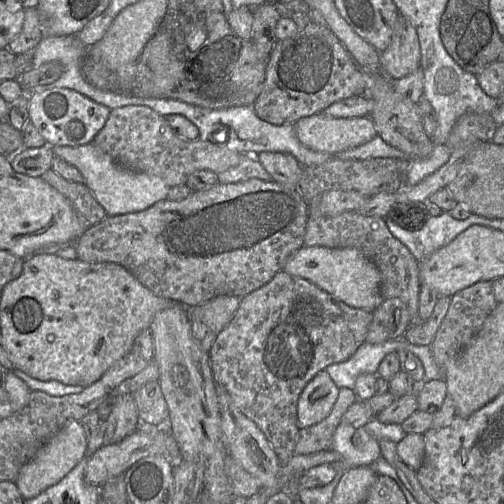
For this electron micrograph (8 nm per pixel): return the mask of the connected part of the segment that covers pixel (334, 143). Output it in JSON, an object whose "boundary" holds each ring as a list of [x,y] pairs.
{"boundary":[[[317,113],[299,119],[294,126],[297,138],[304,146],[330,154],[360,146],[378,136],[369,116],[333,118]]]}

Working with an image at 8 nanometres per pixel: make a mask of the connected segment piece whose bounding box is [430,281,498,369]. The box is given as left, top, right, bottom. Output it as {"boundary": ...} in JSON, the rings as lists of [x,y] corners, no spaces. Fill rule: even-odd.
{"boundary":[[[492,281],[477,282],[463,290],[458,291],[453,296],[451,296],[450,307],[430,345],[432,356],[436,364],[441,369],[444,369],[445,363],[448,360],[458,356],[470,345],[470,343],[474,340],[478,332],[481,330],[485,320],[495,309],[497,304],[498,302],[494,297]]]}

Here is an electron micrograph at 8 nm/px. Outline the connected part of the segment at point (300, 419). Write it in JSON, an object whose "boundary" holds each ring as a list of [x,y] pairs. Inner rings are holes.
{"boundary":[[[326,370],[318,372],[301,392],[297,402],[297,425],[300,429],[326,418],[339,395],[339,387]]]}

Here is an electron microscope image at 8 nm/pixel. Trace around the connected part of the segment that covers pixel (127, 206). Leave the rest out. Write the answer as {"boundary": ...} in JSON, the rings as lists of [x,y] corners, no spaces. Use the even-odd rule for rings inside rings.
{"boundary":[[[93,143],[78,147],[54,146],[56,156],[72,164],[82,173],[85,184],[105,209],[107,216],[139,212],[166,199],[169,187],[159,177],[128,170],[117,164],[113,158]]]}

